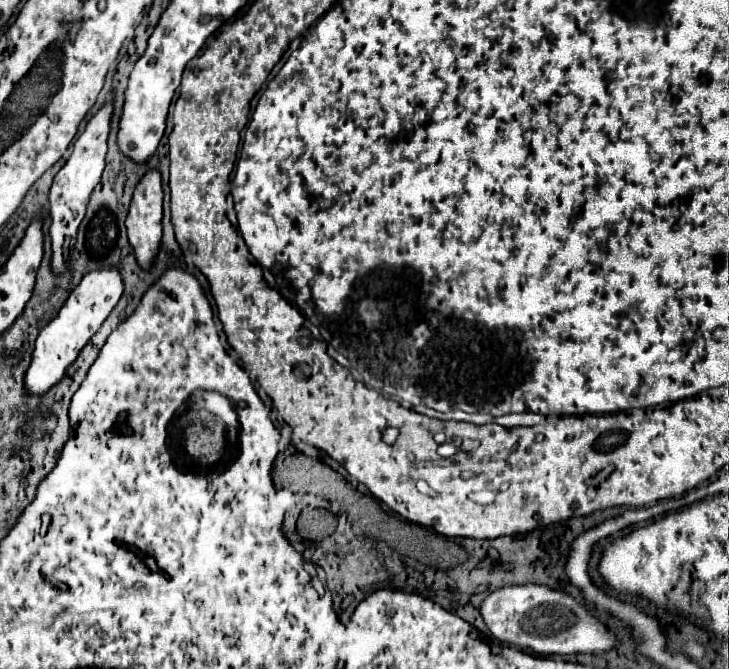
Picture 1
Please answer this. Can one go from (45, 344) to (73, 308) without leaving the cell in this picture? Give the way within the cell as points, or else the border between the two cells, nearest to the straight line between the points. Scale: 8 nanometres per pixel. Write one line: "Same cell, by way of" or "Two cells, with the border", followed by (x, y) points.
Same cell, by way of (62, 327)

